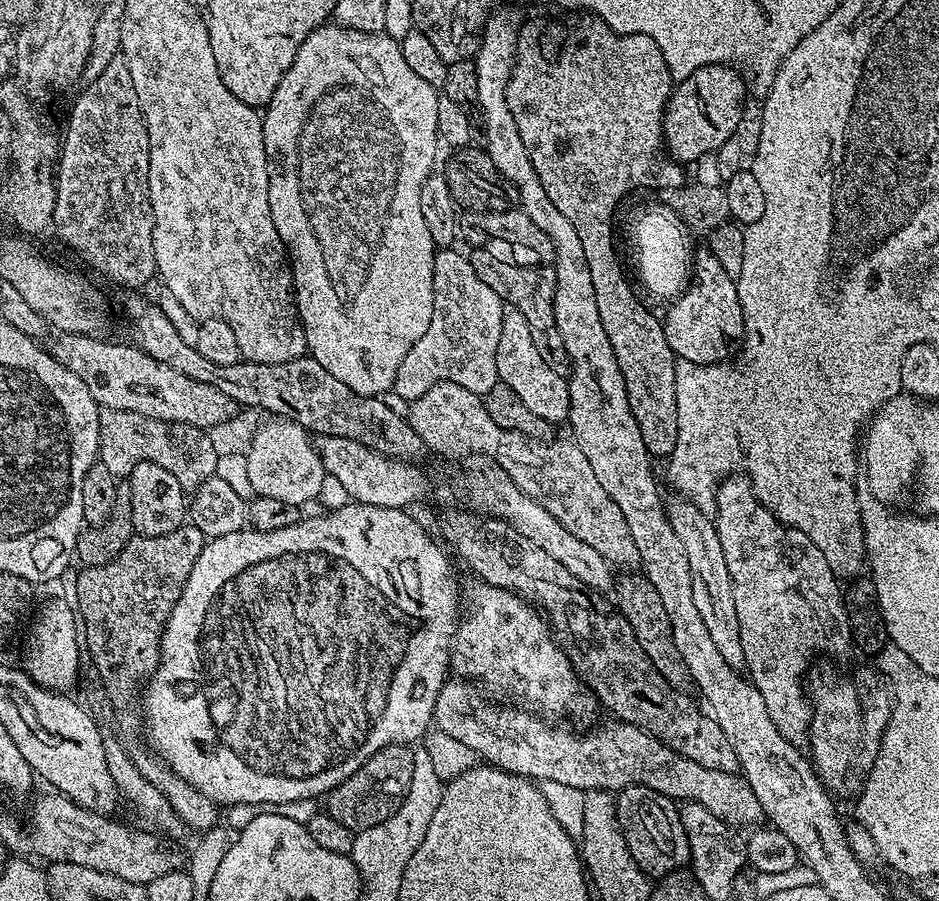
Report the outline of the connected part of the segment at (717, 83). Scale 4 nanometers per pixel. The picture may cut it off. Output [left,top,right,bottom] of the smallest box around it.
[664,64,746,166]

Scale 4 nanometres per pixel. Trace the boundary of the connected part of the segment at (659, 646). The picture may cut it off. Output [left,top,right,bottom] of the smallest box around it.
[614,574,690,689]

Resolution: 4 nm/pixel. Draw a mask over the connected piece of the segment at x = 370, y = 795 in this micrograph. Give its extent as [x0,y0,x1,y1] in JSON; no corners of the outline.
[326,744,414,834]

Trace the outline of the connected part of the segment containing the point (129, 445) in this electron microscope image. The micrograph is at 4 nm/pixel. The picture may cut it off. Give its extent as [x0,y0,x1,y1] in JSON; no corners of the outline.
[98,408,221,490]

